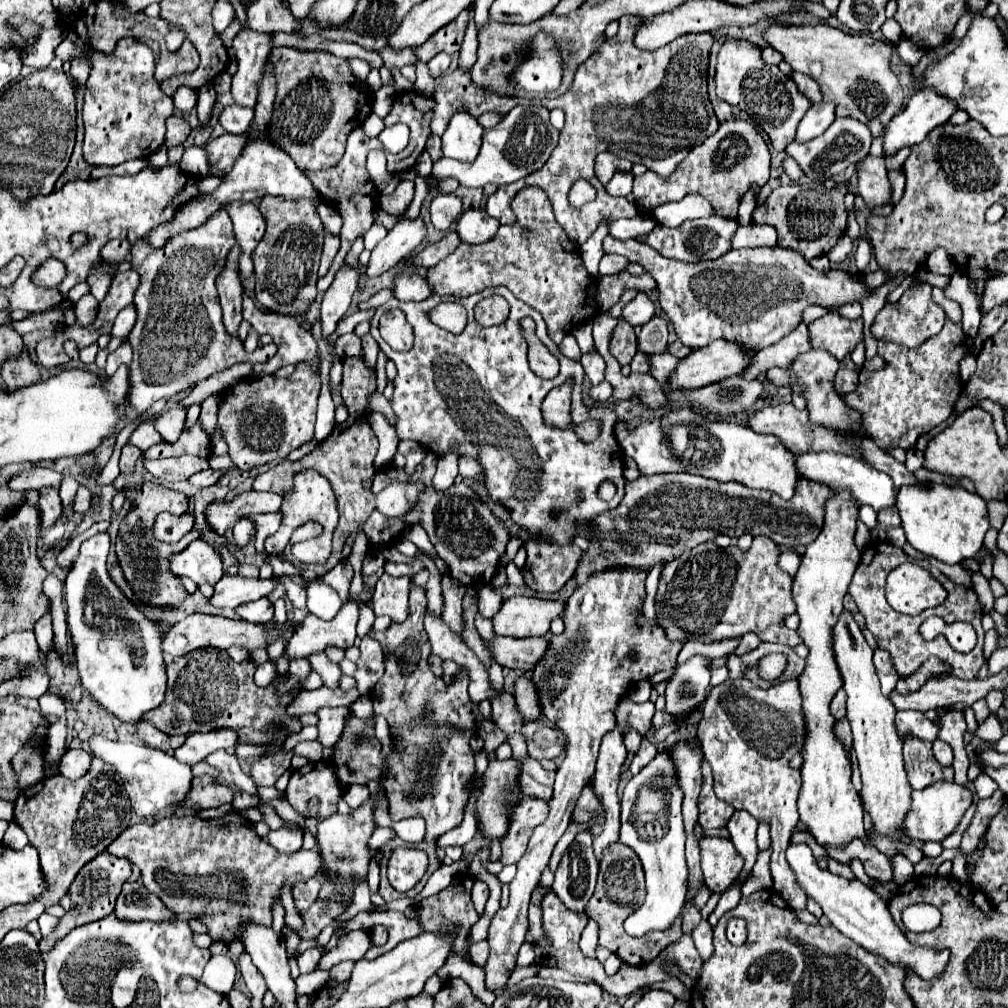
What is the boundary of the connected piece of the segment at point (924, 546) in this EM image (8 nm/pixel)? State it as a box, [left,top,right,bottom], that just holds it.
[896,484,988,566]

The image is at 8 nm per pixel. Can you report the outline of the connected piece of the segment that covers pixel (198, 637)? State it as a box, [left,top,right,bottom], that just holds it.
[162,614,268,656]

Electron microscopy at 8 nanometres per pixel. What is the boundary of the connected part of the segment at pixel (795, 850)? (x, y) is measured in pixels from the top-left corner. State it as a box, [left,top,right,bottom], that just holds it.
[786,844,950,980]

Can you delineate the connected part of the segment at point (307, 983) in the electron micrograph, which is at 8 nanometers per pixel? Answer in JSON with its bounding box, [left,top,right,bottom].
[296,970,328,996]

